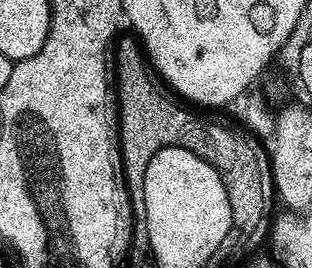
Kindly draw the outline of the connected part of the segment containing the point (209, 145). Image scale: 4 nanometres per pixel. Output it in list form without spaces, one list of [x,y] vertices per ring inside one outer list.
[[[121,35],[114,44],[114,99],[120,117],[121,166],[132,204],[143,205],[144,175],[150,158],[163,148],[185,148],[218,170],[226,186],[226,198],[230,198],[233,228],[237,228],[247,239],[249,236],[256,244],[263,240],[265,243],[270,236],[272,200],[274,204],[270,160],[265,149],[263,152],[257,137],[247,131],[231,132],[220,124],[199,120],[191,112],[191,107],[170,95],[163,79],[150,67],[141,41],[135,35],[127,35]]]

